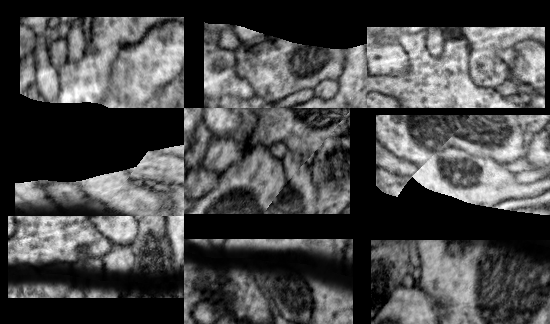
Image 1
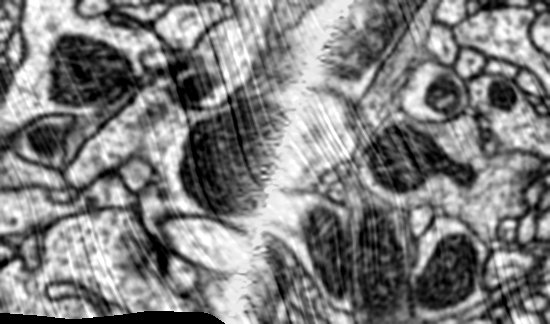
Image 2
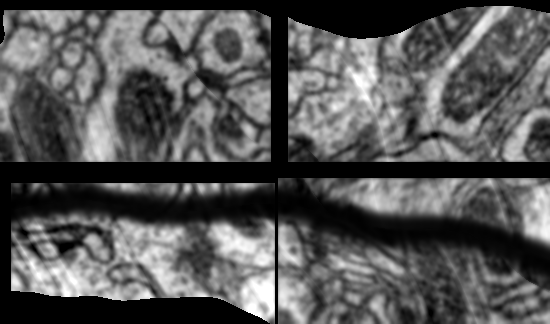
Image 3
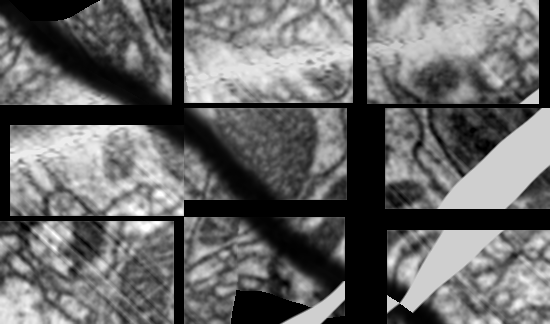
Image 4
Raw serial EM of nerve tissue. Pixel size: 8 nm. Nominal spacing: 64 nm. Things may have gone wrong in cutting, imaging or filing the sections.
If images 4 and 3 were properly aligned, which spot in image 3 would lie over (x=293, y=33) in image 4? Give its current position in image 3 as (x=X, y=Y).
(x=331, y=85)

